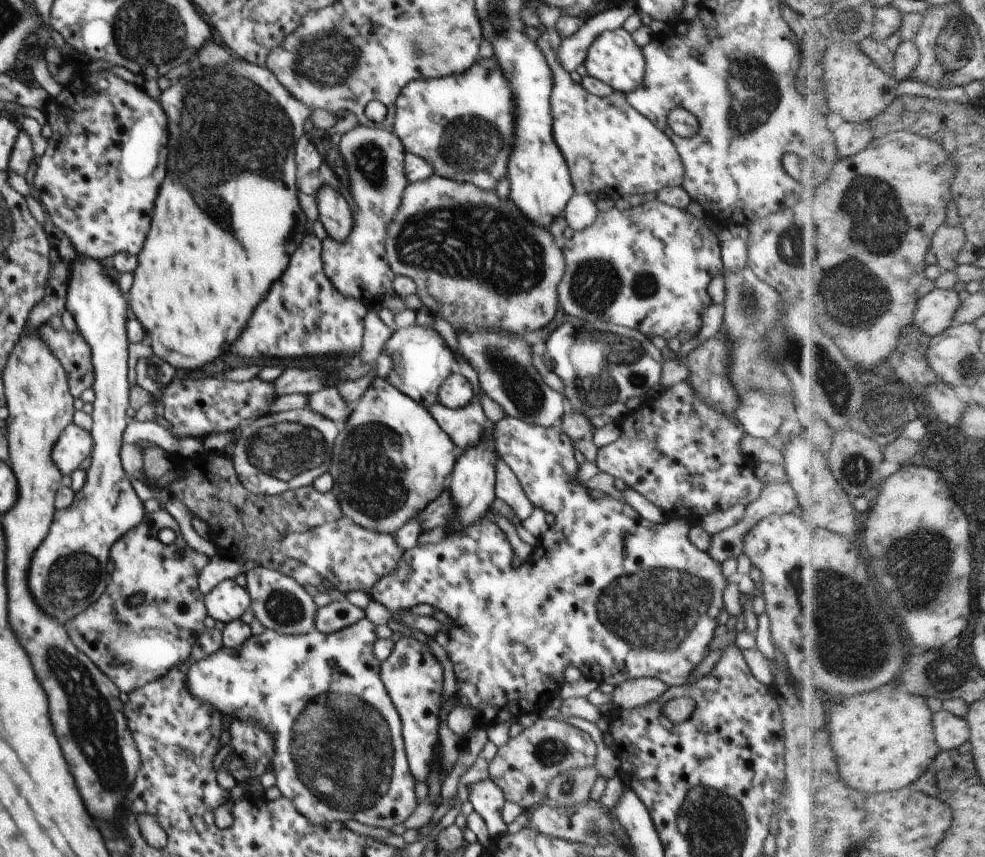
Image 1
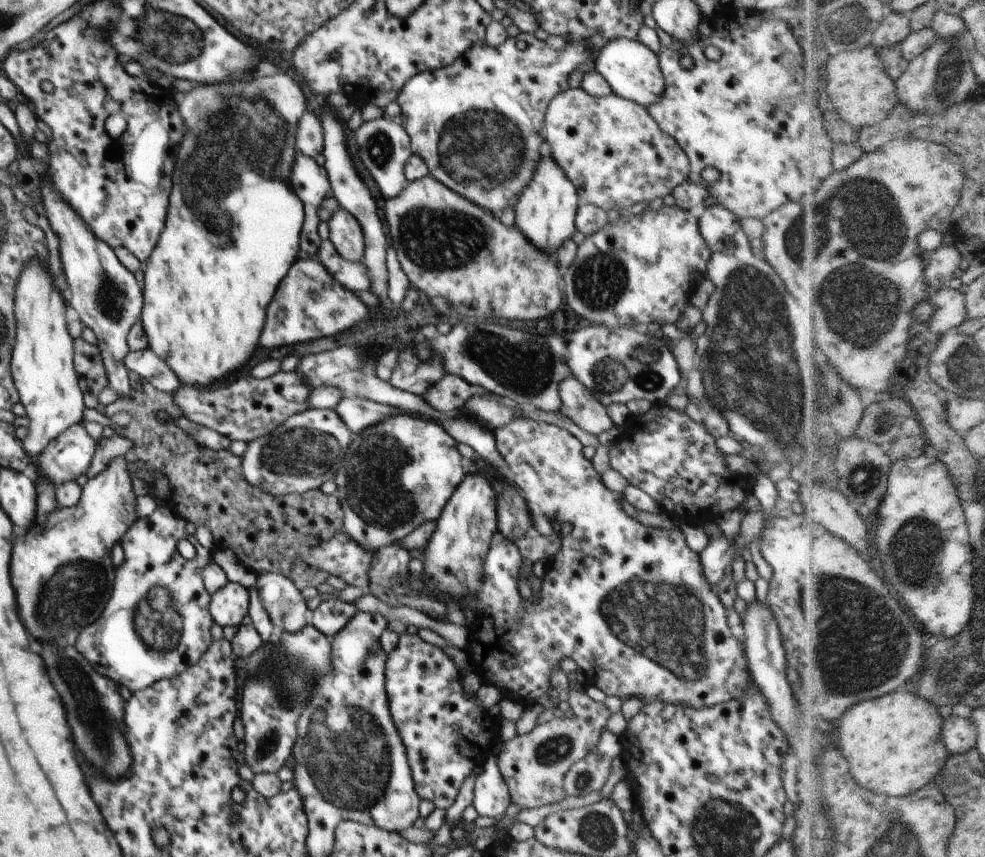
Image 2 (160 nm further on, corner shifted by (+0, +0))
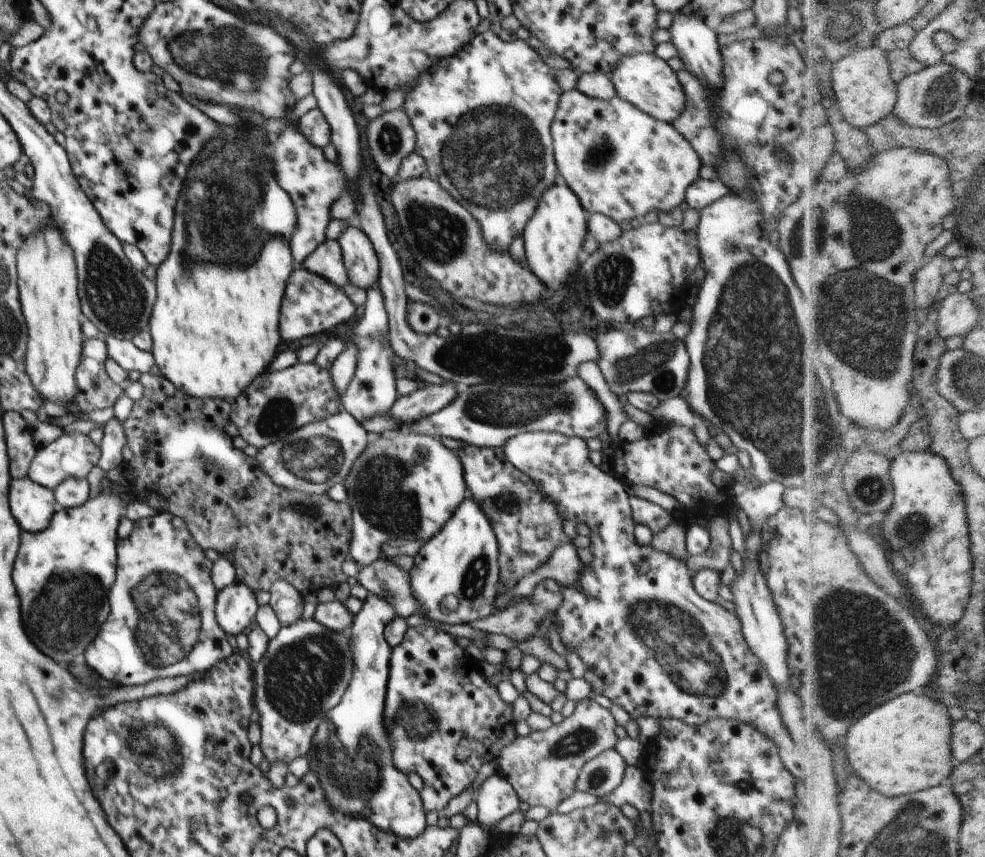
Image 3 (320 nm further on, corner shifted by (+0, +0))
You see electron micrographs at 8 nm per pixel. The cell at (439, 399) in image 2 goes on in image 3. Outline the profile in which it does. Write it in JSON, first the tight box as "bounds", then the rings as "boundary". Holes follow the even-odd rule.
{"bounds":[390,382,462,423],"boundary":[[[446,382],[444,385],[431,385],[416,389],[408,396],[398,396],[391,406],[390,416],[397,423],[413,423],[442,410],[462,387]]]}

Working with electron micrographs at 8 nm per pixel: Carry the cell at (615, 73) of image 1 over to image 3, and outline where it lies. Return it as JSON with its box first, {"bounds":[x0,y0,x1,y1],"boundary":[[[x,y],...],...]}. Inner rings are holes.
{"bounds":[610,53,687,124],"boundary":[[[633,53],[624,57],[610,76],[618,97],[636,105],[656,120],[672,124],[684,112],[687,100],[677,72],[654,53]]]}

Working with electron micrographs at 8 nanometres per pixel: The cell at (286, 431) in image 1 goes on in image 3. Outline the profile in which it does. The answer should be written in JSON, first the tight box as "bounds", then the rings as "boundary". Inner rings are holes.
{"bounds":[255,410,367,495],"boundary":[[[346,410],[296,429],[286,438],[259,450],[255,459],[278,486],[311,495],[323,495],[349,476],[356,459],[367,449],[367,430]]]}

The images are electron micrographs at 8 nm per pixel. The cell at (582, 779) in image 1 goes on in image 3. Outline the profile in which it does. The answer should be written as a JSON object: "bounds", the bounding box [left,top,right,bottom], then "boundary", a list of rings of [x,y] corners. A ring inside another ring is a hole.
{"bounds":[575,748,626,798],"boundary":[[[615,748],[601,752],[581,768],[575,790],[601,798],[620,786],[626,766],[624,758]]]}

